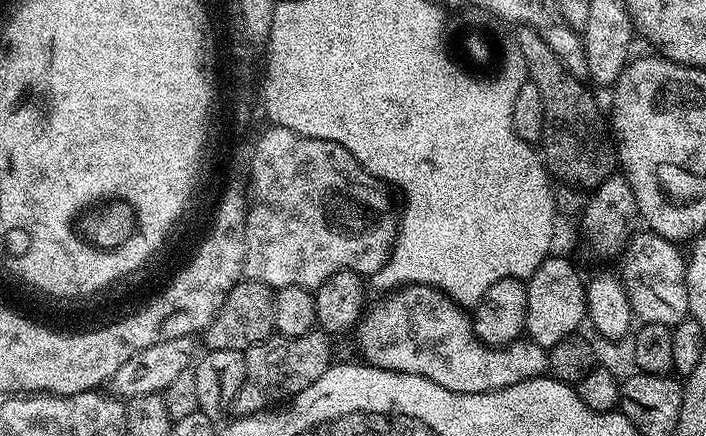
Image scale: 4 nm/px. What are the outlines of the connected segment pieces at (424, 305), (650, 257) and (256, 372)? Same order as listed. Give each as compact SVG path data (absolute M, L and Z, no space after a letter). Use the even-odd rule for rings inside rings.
M410 284L387 296L390 297L382 301L373 312L371 309L358 325L363 359L373 368L421 376L458 394L497 392L503 388L518 386L518 382L540 380L548 372L548 354L542 346L527 338L513 340L507 346L484 345L472 330L469 313L436 288L430 288L426 284Z
M637 231L629 239L622 252L624 261L618 269L619 278L628 291L633 317L645 324L669 326L689 319L685 253L680 253L673 241L662 238L656 232L643 231Z
M313 330L301 336L276 334L261 344L250 346L244 353L246 374L238 394L234 394L231 415L239 418L267 412L291 401L293 396L306 390L306 386L314 386L314 382L318 382L318 378L322 378L334 363L331 343L328 333Z

